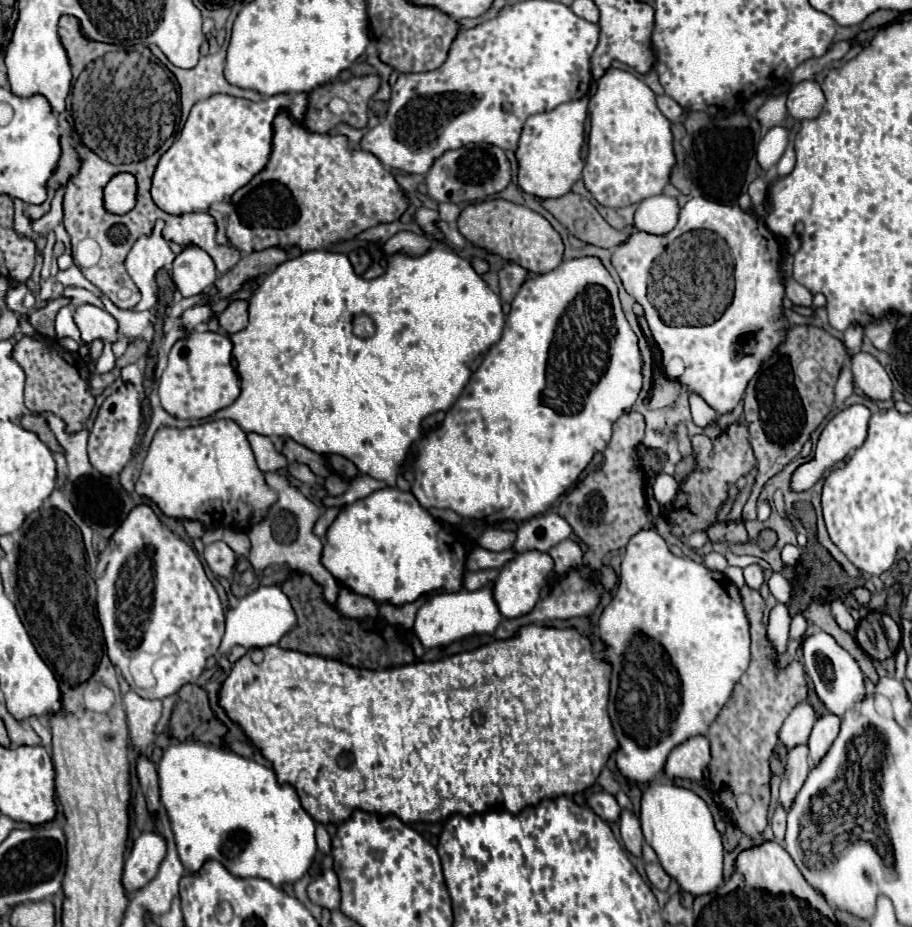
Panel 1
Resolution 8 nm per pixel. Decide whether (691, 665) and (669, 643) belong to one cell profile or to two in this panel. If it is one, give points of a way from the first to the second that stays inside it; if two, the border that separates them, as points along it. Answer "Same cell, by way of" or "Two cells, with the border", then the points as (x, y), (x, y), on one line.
Same cell, by way of (677, 658)

